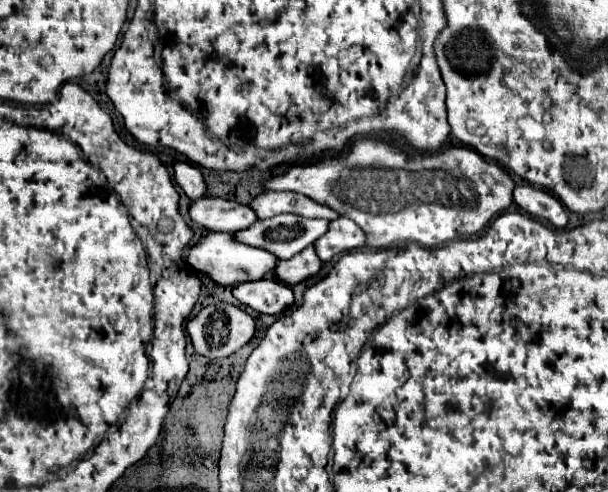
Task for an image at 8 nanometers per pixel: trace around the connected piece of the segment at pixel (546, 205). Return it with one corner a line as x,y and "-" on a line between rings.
529,185
515,187
513,199
523,211
527,211
533,217
549,221
557,229
563,229
567,225
567,213
561,201
543,189
535,189

